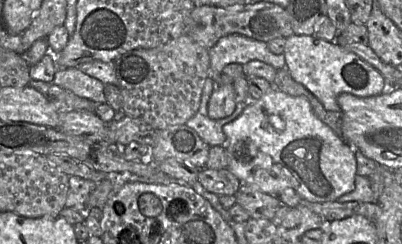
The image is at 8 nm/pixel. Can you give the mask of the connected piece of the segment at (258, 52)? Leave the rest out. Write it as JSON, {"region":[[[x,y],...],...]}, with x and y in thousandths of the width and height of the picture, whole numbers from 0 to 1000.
{"region":[[[570,139],[520,201],[520,320],[530,320],[567,262],[612,262],[644,246],[694,287],[711,266],[704,217],[677,217],[664,172],[642,168],[597,139]]]}

